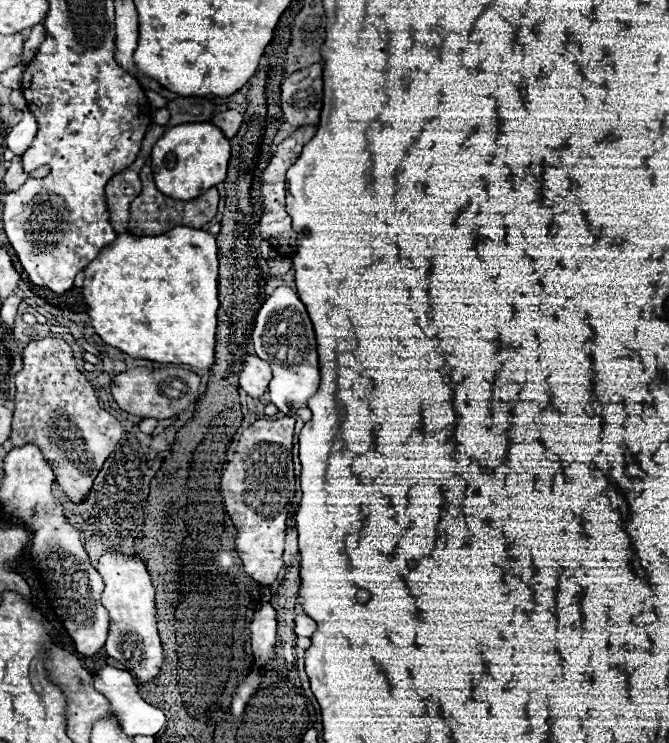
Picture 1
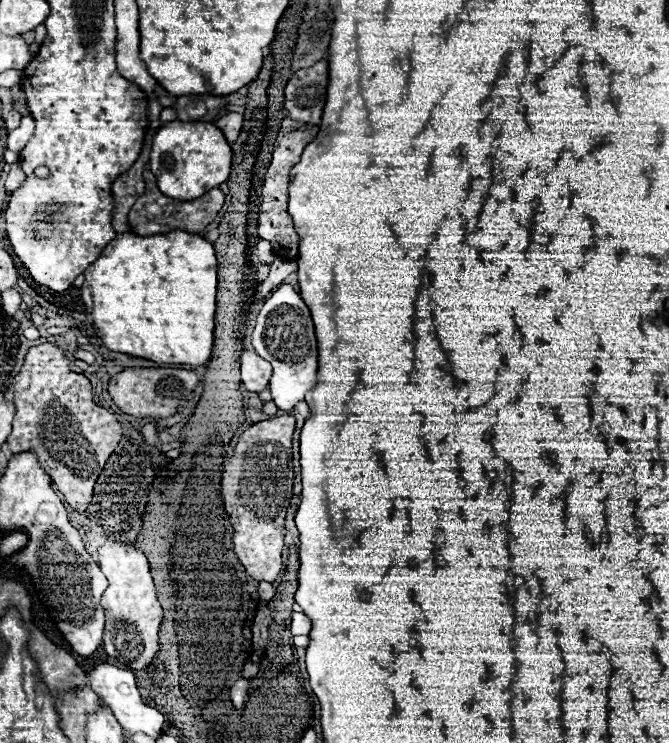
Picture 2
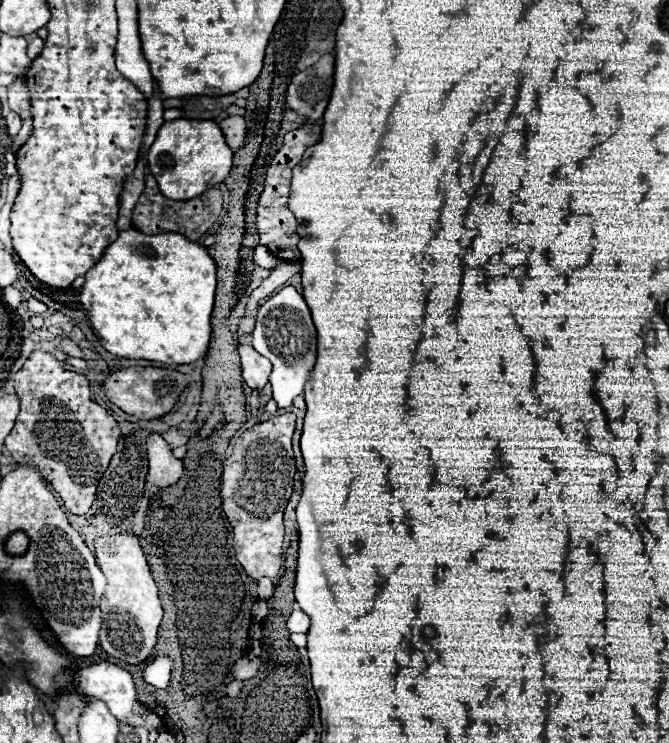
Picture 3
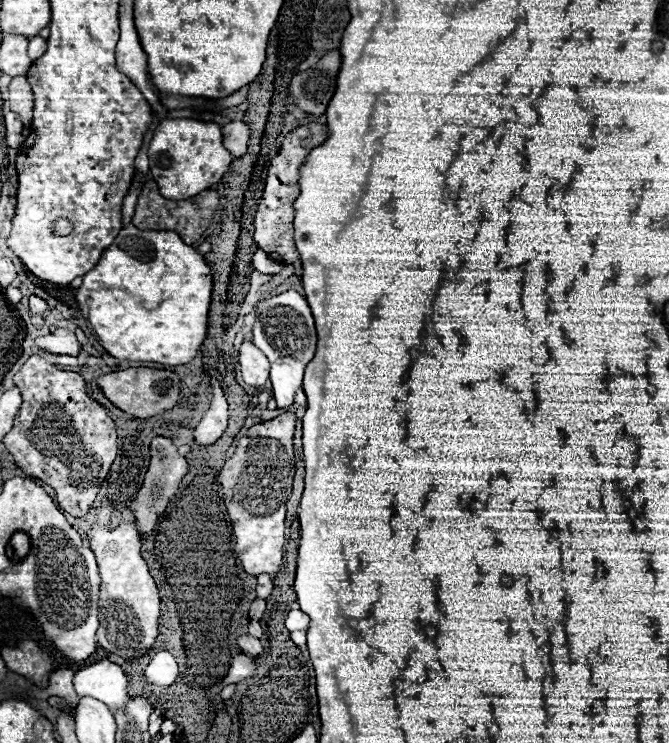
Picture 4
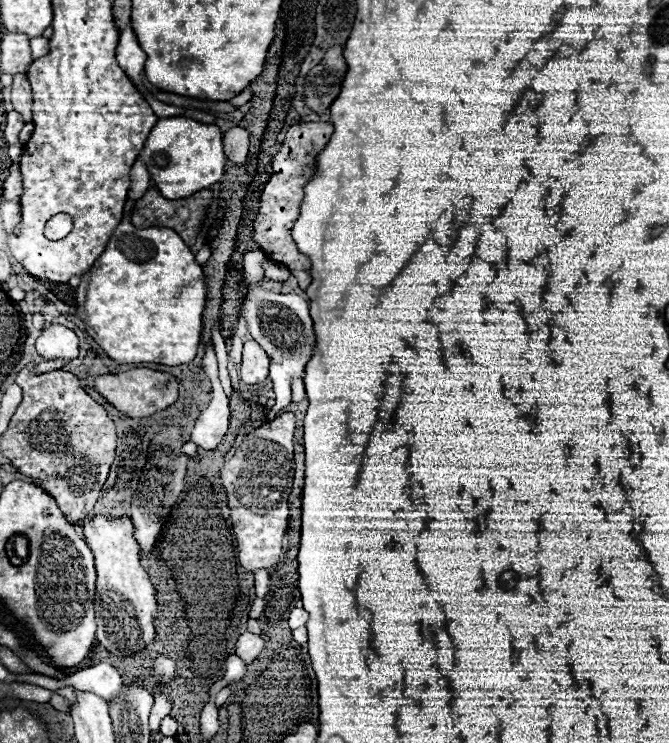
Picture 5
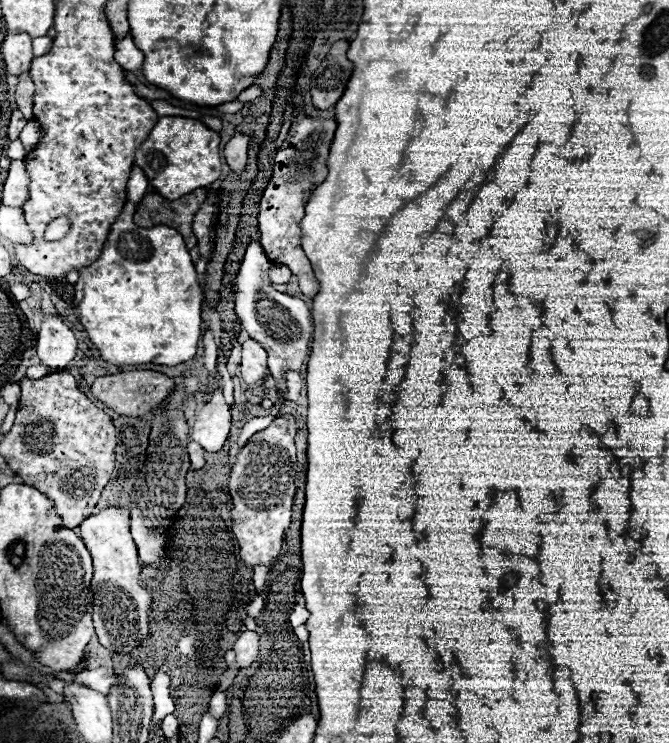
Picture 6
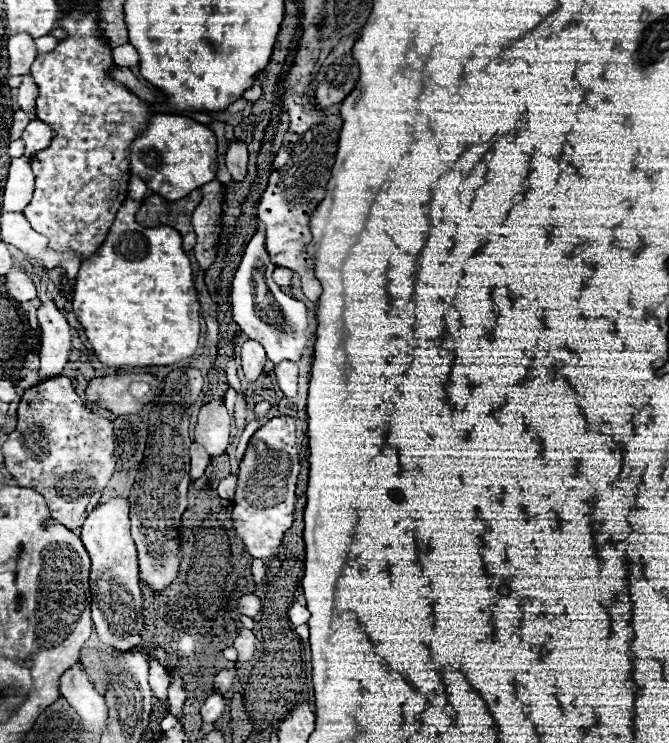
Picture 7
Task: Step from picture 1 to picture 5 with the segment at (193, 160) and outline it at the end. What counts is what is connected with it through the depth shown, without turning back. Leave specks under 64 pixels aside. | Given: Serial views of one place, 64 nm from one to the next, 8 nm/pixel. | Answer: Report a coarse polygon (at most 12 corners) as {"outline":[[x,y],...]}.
{"outline":[[160,118],[140,158],[168,200],[216,184],[222,132]]}

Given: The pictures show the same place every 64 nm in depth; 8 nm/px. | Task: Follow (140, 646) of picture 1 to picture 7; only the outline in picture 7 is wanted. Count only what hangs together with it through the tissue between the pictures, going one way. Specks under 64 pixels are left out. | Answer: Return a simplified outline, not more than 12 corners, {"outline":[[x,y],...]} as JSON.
{"outline":[[128,502],[80,528],[92,620],[104,646],[142,644],[144,594]]}

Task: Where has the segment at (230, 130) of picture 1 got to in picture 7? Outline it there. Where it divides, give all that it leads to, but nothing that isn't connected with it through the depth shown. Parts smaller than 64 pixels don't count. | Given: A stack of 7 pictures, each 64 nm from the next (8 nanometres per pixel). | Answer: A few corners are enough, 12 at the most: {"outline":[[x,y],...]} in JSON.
{"outline":[[230,142],[226,168],[234,182],[246,176],[246,142]]}

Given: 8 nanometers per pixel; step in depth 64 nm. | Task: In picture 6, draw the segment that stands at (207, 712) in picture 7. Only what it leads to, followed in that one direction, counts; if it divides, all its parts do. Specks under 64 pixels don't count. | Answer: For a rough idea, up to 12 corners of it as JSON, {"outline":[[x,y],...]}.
{"outline":[[214,692],[208,708],[216,718],[226,712],[226,692]]}

